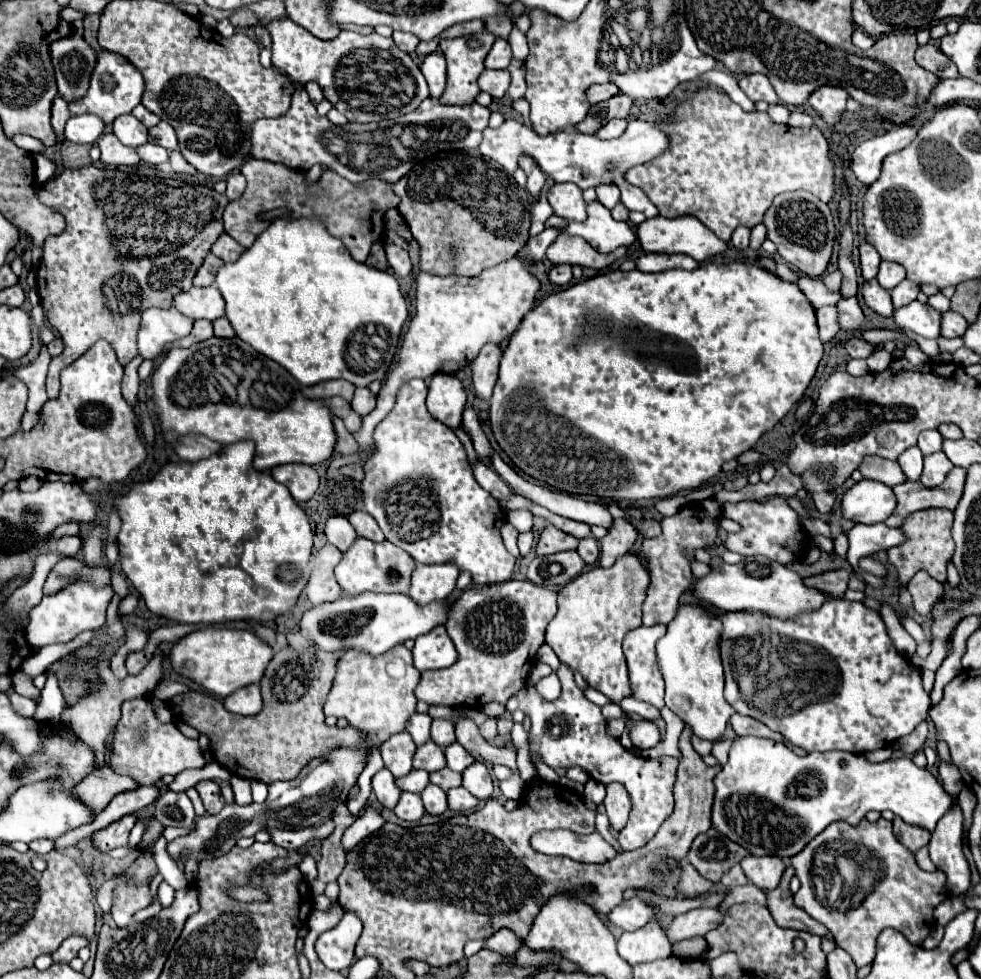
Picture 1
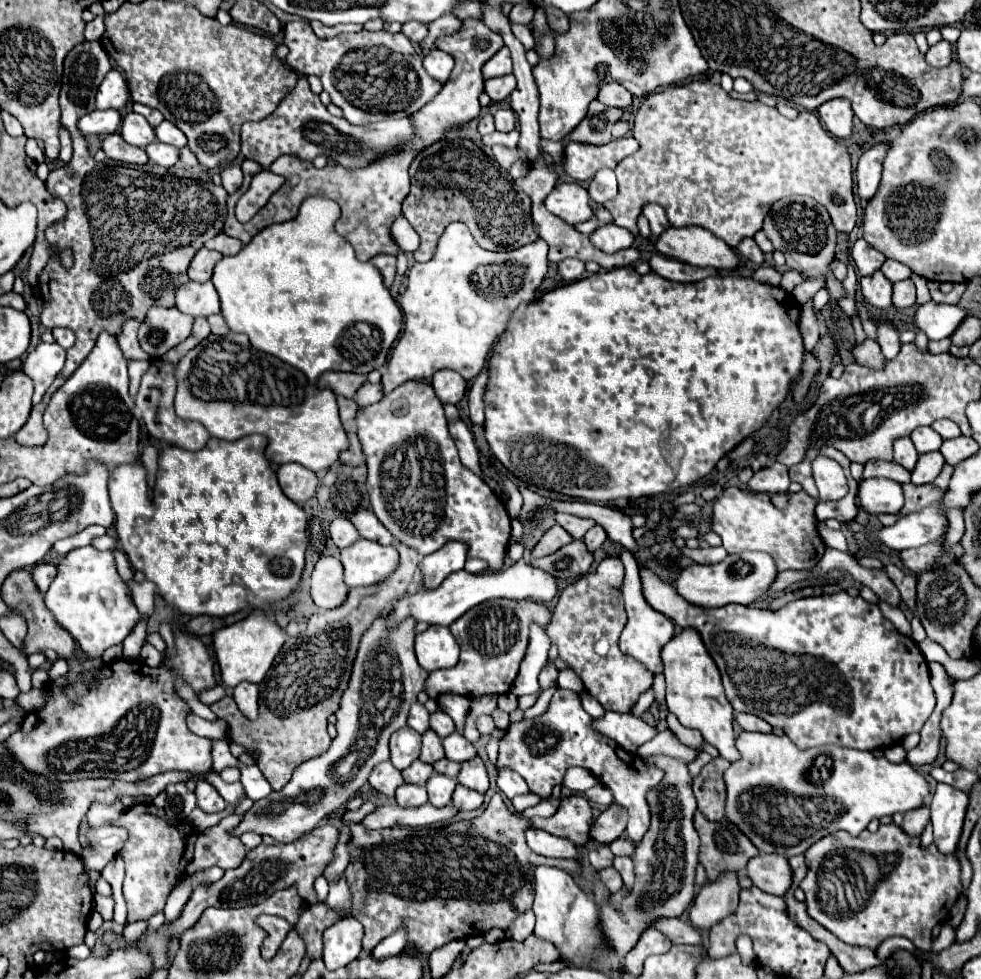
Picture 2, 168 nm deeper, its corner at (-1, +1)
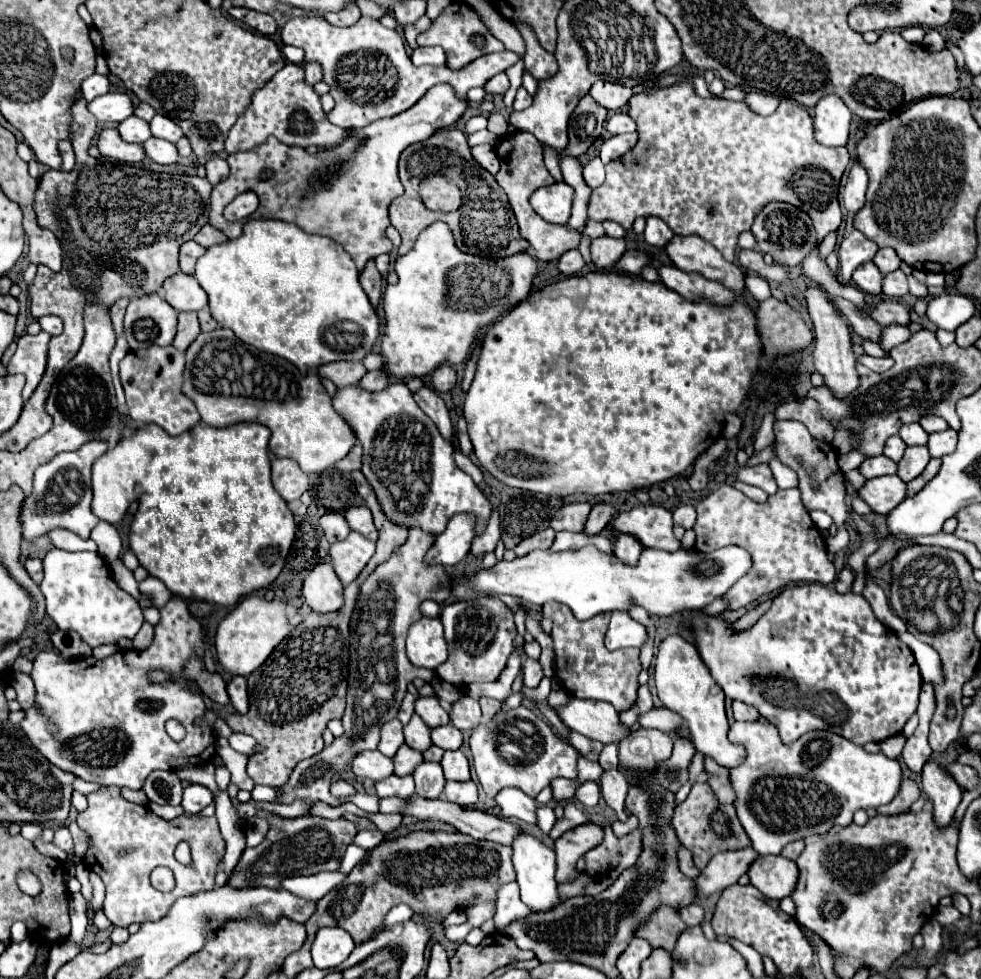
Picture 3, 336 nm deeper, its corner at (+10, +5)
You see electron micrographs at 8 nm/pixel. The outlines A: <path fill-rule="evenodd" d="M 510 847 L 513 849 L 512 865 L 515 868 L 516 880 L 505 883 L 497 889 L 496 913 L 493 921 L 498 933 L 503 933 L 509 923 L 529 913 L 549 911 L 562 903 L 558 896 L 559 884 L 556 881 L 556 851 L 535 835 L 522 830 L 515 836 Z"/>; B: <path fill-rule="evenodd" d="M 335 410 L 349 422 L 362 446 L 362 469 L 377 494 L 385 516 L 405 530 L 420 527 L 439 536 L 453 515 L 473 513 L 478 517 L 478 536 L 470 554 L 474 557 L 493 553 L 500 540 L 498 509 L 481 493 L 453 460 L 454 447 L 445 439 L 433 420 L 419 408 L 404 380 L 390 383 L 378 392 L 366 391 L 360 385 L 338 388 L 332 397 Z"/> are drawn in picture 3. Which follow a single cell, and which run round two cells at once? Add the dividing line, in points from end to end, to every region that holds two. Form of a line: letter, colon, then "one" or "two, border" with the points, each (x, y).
A: two, border (516, 880), (519, 887), (520, 900), (531, 912)
B: two, border (493, 507), (490, 510), (484, 530), (478, 534)

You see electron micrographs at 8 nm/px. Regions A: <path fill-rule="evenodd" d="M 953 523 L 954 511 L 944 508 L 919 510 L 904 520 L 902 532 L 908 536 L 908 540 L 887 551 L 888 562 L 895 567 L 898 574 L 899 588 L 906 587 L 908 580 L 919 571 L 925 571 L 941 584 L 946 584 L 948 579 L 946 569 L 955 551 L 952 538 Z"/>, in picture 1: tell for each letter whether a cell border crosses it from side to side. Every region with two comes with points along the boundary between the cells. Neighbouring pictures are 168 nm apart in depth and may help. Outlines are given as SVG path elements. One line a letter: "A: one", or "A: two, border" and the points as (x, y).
A: one

